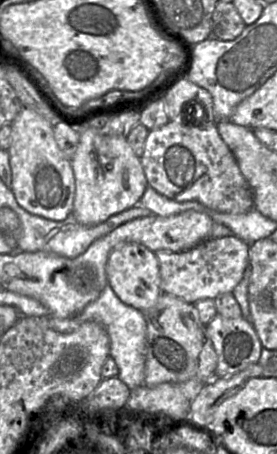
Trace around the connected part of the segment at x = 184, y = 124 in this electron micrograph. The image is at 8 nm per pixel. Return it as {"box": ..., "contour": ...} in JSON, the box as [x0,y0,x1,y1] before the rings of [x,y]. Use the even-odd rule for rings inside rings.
{"box":[140,120,254,215],"contour":[[[169,120],[167,124],[149,132],[140,157],[148,186],[178,203],[197,201],[214,211],[232,215],[250,211],[254,208],[253,191],[241,173],[232,151],[219,135],[216,123],[185,120]]]}

